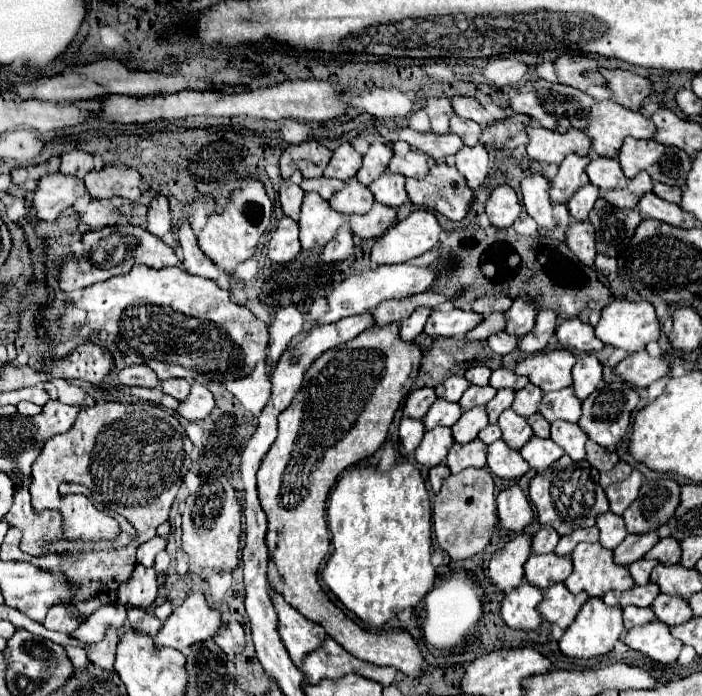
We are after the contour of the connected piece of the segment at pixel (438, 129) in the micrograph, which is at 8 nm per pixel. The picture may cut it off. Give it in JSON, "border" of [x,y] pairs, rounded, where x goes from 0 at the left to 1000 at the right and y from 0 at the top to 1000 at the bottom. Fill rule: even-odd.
{"border":[[[610,142],[601,157],[607,157],[607,162],[610,162],[618,191],[632,194],[641,188],[638,177],[641,177],[641,168],[647,165],[647,157],[638,142]]]}

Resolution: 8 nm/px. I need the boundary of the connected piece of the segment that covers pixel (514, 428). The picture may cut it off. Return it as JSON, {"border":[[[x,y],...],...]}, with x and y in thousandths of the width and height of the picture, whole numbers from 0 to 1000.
{"border":[[[721,588],[712,596],[709,614],[715,616],[715,631],[721,634],[721,639],[726,639],[735,648],[744,645],[744,639],[752,636],[752,631],[758,628],[758,616],[755,616],[752,605],[746,599],[741,599],[738,593],[732,593],[729,588]]]}

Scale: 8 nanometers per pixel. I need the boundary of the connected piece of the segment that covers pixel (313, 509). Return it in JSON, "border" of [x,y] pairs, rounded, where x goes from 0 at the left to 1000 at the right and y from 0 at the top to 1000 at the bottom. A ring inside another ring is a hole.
{"border":[[[567,464],[521,473],[501,490],[459,507],[459,513],[453,513],[447,524],[442,524],[442,530],[436,533],[430,559],[419,570],[416,582],[410,582],[396,596],[396,628],[387,636],[385,648],[376,654],[373,668],[368,674],[368,714],[373,734],[382,746],[382,774],[385,766],[393,766],[387,806],[396,818],[399,832],[405,835],[405,846],[390,849],[396,849],[405,858],[405,864],[425,881],[430,881],[436,889],[459,898],[467,915],[484,924],[504,944],[533,955],[556,955],[590,976],[601,970],[598,961],[604,953],[593,921],[578,907],[521,907],[510,901],[499,886],[487,881],[487,875],[481,875],[467,861],[467,855],[453,841],[450,823],[470,786],[470,763],[462,743],[467,708],[490,674],[507,668],[516,659],[524,659],[550,634],[561,593],[570,585],[570,576],[581,568],[584,553],[595,539],[598,516],[601,504],[590,493],[567,487]]]}

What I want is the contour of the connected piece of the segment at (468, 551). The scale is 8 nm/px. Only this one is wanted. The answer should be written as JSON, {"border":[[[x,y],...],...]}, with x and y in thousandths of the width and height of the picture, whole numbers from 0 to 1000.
{"border":[[[661,674],[658,680],[641,682],[627,708],[618,714],[615,728],[618,766],[630,792],[641,797],[644,806],[667,803],[684,795],[701,774],[707,763],[707,711],[704,711],[704,688],[695,674]]]}

